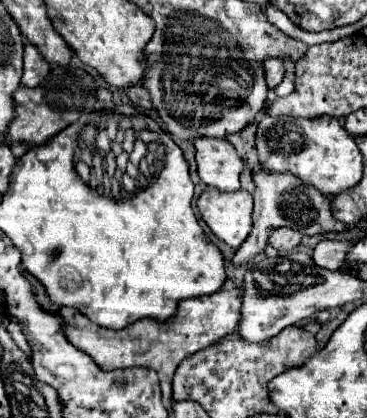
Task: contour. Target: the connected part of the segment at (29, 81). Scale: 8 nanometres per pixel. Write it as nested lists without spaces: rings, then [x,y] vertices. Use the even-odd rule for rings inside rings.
[[[30,43],[24,47],[24,75],[22,75],[22,85],[26,87],[36,87],[40,81],[48,75],[50,65],[48,61],[38,53],[38,49]]]

